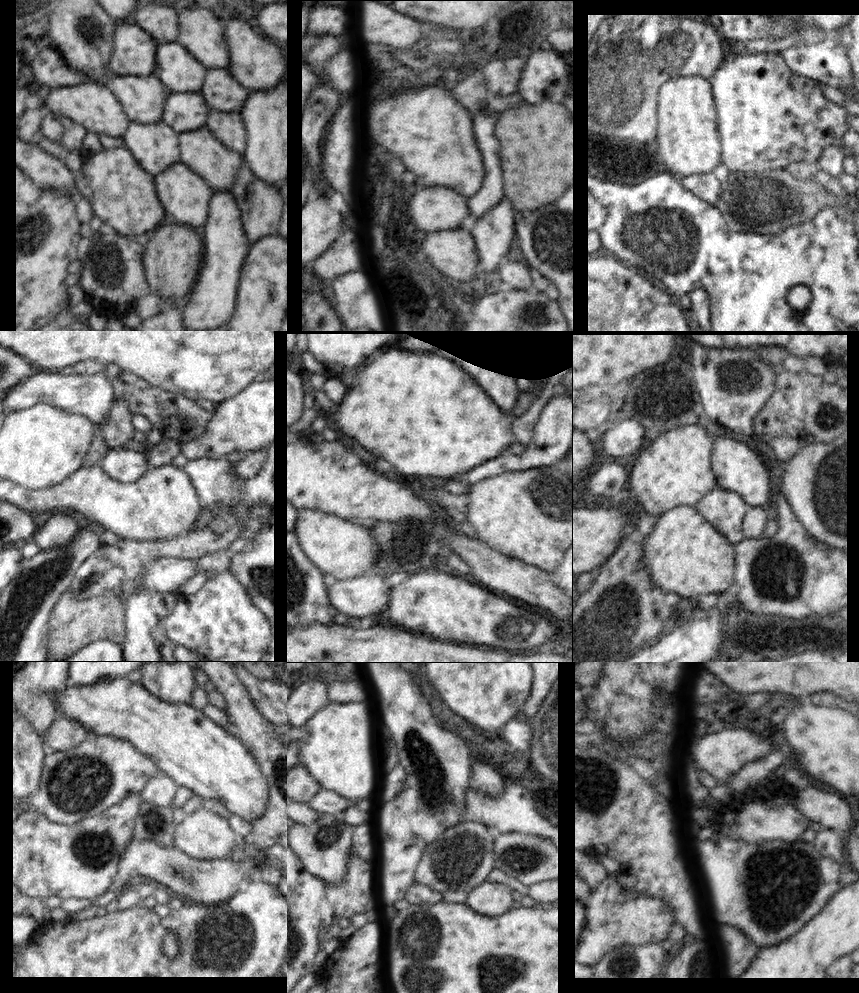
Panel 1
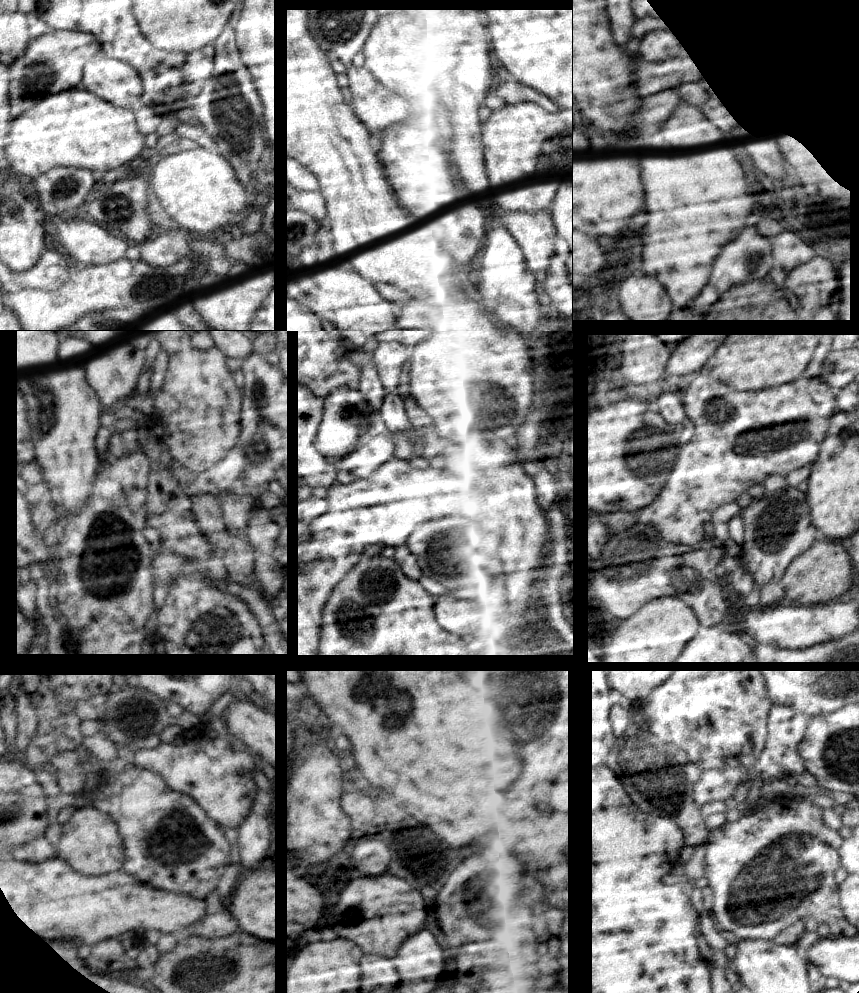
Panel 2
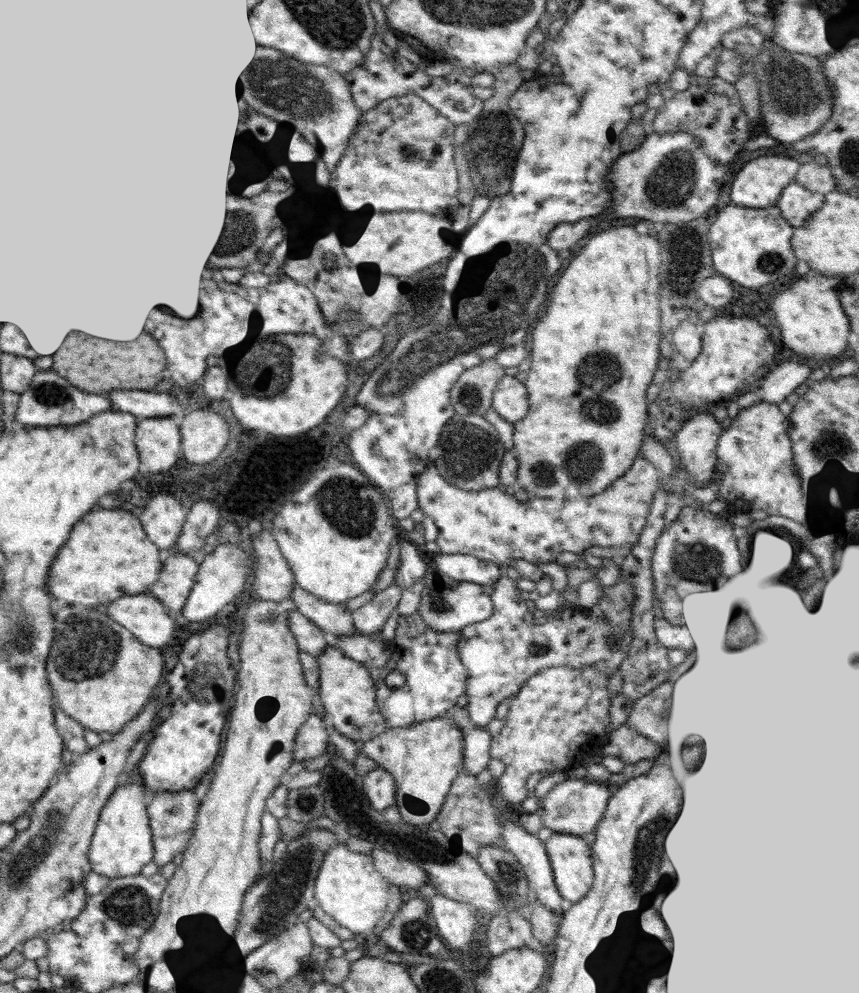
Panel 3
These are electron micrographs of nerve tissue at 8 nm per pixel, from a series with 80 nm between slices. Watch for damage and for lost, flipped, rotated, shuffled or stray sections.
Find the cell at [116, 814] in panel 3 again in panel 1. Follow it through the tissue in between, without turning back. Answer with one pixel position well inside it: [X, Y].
[343, 550]

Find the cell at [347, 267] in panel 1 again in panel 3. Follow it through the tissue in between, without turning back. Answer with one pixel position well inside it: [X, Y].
[178, 575]

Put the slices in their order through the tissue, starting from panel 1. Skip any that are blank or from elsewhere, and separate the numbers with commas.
1, 2, 3

